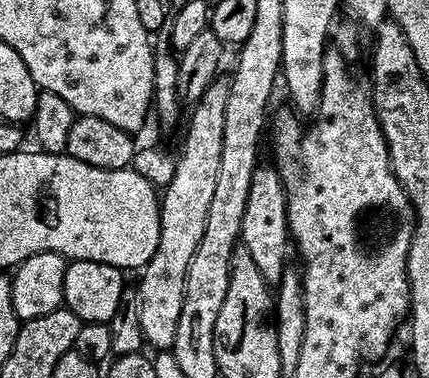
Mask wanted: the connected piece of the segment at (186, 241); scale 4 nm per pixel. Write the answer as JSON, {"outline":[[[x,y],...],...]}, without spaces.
{"outline":[[[215,80],[198,102],[193,103],[182,155],[177,155],[172,180],[160,194],[160,240],[156,252],[152,252],[152,260],[141,267],[142,279],[136,289],[136,309],[140,312],[146,346],[155,346],[153,349],[158,352],[169,351],[176,340],[176,324],[180,324],[180,308],[184,308],[188,264],[192,264],[192,256],[196,256],[196,247],[204,237],[204,224],[208,224],[208,207],[212,205],[220,172],[229,87],[229,81]]]}

